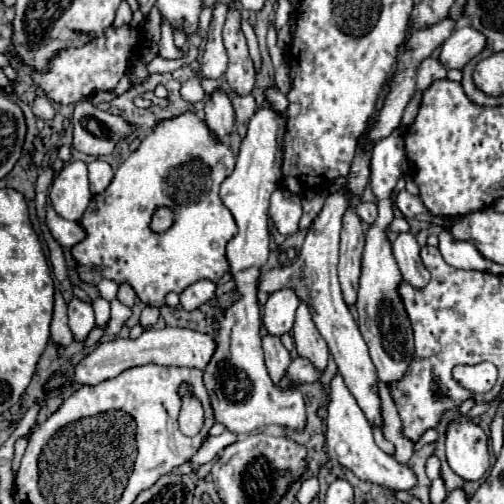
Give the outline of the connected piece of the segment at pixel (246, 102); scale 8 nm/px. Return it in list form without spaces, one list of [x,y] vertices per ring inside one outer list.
[[[230,93],[230,99],[232,99],[234,111],[236,111],[236,133],[238,133],[240,137],[246,137],[248,121],[250,121],[250,117],[252,117],[252,115],[254,115],[254,111],[256,111],[254,97],[252,97],[252,95],[238,97],[236,93]]]

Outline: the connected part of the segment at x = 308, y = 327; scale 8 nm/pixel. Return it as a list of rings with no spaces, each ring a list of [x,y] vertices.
[[[300,301],[298,309],[296,309],[296,319],[294,319],[294,327],[292,327],[292,339],[296,345],[296,351],[300,357],[306,357],[310,361],[314,361],[314,365],[318,369],[326,369],[330,351],[326,341],[322,339],[322,335],[318,333],[312,315],[310,315],[310,307]]]

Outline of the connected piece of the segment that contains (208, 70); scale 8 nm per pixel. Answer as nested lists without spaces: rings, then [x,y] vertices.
[[[216,5],[210,27],[208,27],[208,35],[206,35],[206,51],[204,51],[204,61],[202,61],[202,75],[204,77],[212,77],[218,79],[224,75],[226,67],[228,67],[228,55],[222,43],[222,27],[224,27],[224,19],[226,19],[228,7],[226,5]]]

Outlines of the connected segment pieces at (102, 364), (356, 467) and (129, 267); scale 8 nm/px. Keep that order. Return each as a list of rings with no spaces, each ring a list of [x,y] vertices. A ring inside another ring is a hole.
[[[146,329],[138,339],[114,339],[114,341],[104,341],[94,347],[92,353],[88,353],[80,363],[74,365],[72,377],[68,379],[66,373],[54,373],[48,383],[44,385],[44,393],[58,393],[66,385],[96,385],[106,379],[112,379],[120,375],[122,371],[136,367],[136,365],[164,365],[164,367],[196,367],[204,369],[212,355],[216,351],[216,339],[212,333],[198,333],[194,329]]]
[[[336,375],[332,379],[332,401],[326,417],[326,445],[328,445],[328,455],[336,459],[340,465],[348,467],[362,481],[370,481],[398,491],[408,491],[416,485],[416,475],[412,473],[412,469],[408,465],[398,463],[392,455],[384,453],[374,443],[372,427],[366,421],[366,417],[362,417],[362,409],[358,409],[354,397],[350,397],[350,391],[346,389],[342,375]]]
[[[186,111],[174,119],[156,121],[152,133],[148,133],[140,147],[122,161],[108,189],[92,197],[86,213],[80,219],[88,233],[82,243],[72,247],[72,257],[80,265],[80,277],[92,285],[96,285],[100,277],[116,283],[130,283],[140,301],[156,307],[164,305],[166,293],[182,293],[182,289],[194,281],[220,281],[220,277],[230,269],[226,243],[238,233],[238,227],[218,193],[222,181],[234,171],[234,165],[236,159],[232,149],[216,139],[206,121],[202,121],[196,113]],[[158,207],[168,207],[174,213],[174,225],[160,235],[148,227],[148,221]]]

